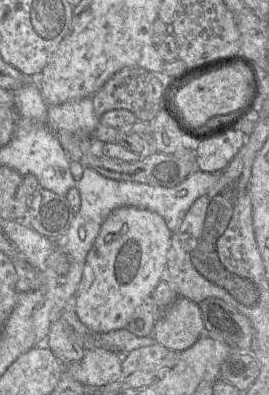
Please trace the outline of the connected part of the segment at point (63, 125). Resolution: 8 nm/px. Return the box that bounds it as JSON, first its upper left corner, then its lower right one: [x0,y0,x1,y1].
[47,97,100,161]

